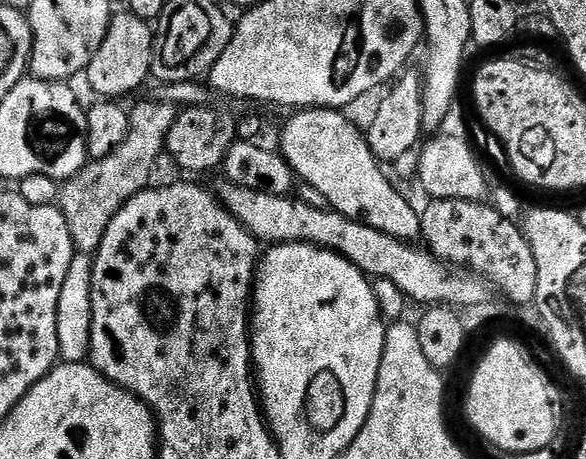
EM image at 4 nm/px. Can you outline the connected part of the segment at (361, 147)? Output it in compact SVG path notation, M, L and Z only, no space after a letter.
M304 108L292 115L294 116L281 133L279 151L302 182L317 189L326 197L332 210L348 219L357 220L405 242L415 243L421 239L421 216L418 208L415 209L387 179L382 171L382 164L373 156L362 128L359 129L344 116L344 112L334 108Z

